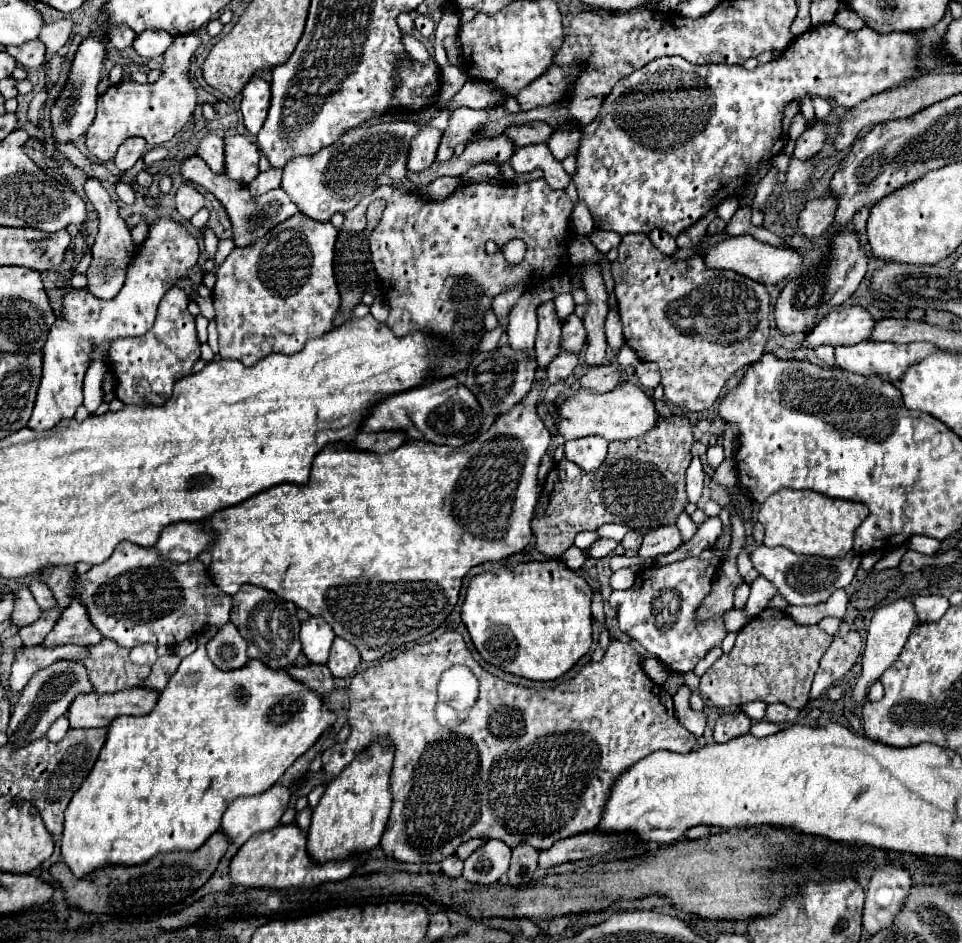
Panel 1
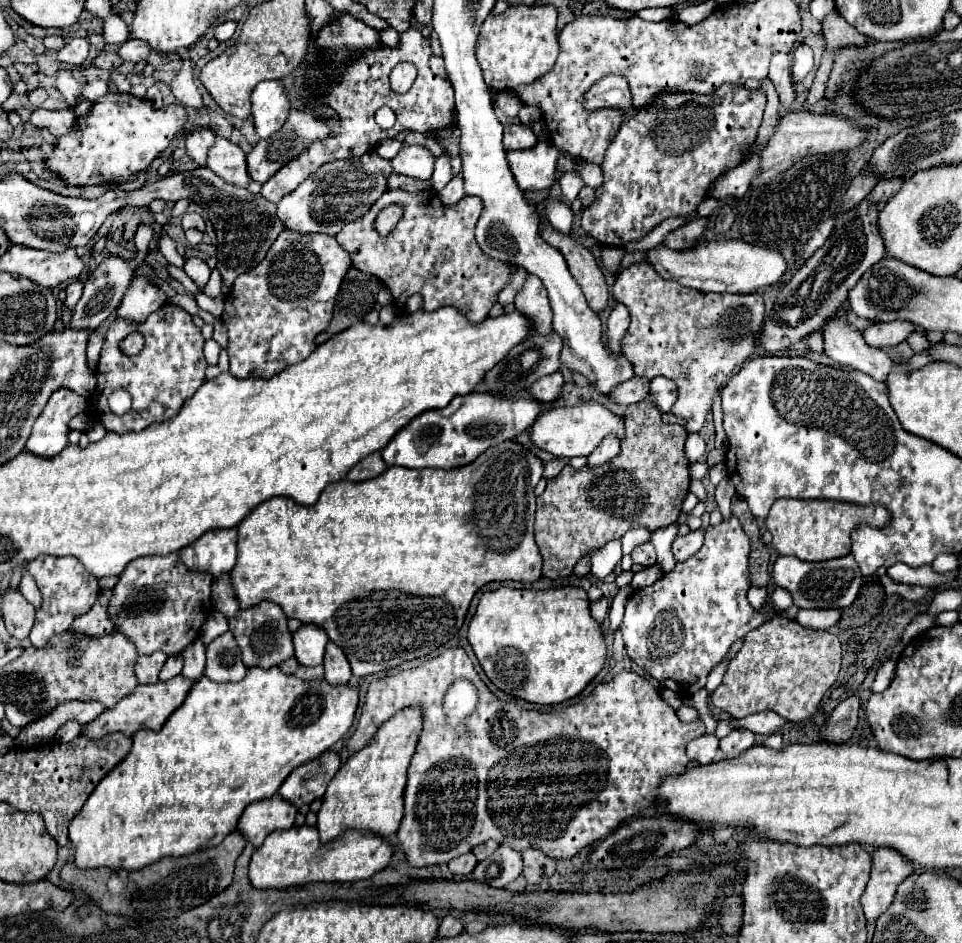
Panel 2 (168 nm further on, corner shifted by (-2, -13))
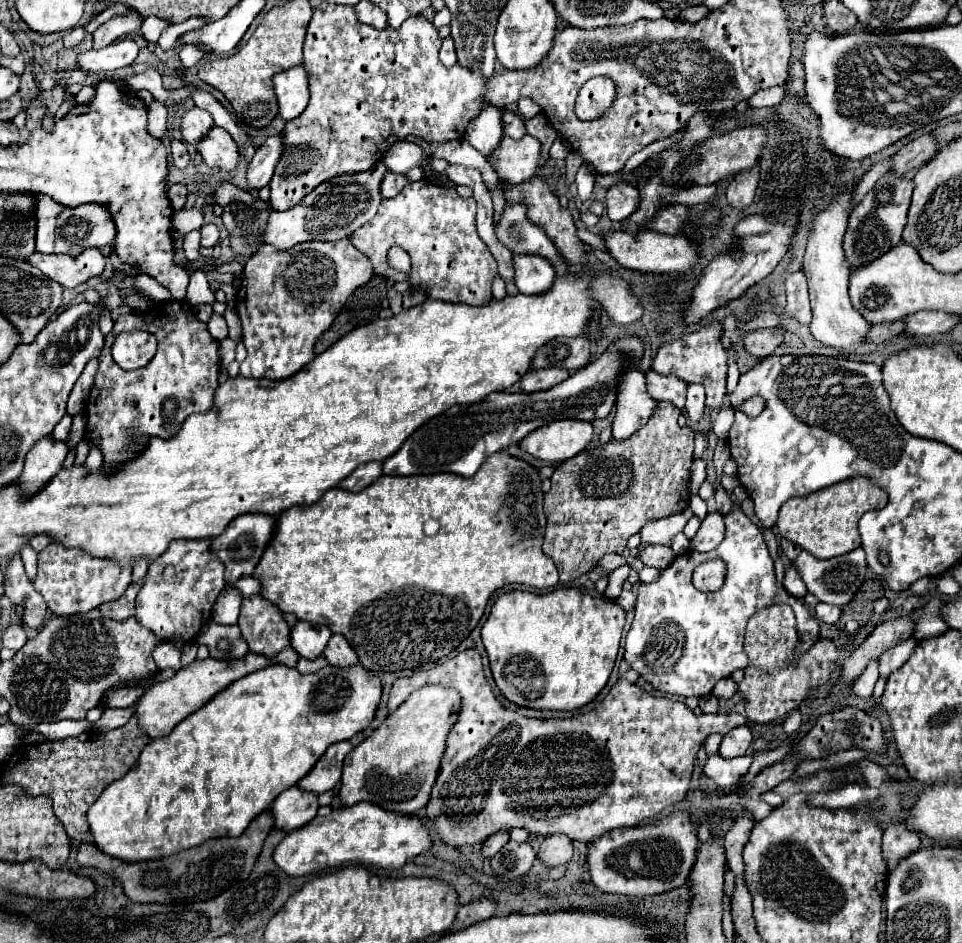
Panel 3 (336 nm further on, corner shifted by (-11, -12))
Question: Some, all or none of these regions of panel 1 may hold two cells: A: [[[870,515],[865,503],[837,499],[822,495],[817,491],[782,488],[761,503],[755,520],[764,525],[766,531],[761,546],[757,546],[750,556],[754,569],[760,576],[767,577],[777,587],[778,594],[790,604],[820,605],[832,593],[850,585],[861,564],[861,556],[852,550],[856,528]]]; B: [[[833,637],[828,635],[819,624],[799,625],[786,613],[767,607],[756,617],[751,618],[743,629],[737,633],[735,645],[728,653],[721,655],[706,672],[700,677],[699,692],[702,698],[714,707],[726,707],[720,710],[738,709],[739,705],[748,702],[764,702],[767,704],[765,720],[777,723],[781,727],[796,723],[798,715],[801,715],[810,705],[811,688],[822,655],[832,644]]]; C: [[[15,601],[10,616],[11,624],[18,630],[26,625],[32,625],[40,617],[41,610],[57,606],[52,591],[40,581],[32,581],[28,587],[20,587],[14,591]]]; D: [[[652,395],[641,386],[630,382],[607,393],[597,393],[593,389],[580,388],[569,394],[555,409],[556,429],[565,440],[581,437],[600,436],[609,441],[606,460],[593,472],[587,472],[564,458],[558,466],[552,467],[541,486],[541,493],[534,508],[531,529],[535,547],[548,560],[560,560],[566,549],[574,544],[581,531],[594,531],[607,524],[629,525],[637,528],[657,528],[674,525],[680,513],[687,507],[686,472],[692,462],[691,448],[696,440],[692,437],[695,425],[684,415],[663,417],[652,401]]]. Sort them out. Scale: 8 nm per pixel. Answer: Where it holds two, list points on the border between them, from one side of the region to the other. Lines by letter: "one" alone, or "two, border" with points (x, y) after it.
A: two, border (763, 544), (771, 547), (785, 546), (799, 554), (828, 557), (843, 556), (851, 550)
B: two, border (767, 704), (783, 702), (801, 711)
C: two, border (27, 587), (34, 599), (40, 610)
D: two, border (658, 414), (655, 425), (643, 434), (609, 442)

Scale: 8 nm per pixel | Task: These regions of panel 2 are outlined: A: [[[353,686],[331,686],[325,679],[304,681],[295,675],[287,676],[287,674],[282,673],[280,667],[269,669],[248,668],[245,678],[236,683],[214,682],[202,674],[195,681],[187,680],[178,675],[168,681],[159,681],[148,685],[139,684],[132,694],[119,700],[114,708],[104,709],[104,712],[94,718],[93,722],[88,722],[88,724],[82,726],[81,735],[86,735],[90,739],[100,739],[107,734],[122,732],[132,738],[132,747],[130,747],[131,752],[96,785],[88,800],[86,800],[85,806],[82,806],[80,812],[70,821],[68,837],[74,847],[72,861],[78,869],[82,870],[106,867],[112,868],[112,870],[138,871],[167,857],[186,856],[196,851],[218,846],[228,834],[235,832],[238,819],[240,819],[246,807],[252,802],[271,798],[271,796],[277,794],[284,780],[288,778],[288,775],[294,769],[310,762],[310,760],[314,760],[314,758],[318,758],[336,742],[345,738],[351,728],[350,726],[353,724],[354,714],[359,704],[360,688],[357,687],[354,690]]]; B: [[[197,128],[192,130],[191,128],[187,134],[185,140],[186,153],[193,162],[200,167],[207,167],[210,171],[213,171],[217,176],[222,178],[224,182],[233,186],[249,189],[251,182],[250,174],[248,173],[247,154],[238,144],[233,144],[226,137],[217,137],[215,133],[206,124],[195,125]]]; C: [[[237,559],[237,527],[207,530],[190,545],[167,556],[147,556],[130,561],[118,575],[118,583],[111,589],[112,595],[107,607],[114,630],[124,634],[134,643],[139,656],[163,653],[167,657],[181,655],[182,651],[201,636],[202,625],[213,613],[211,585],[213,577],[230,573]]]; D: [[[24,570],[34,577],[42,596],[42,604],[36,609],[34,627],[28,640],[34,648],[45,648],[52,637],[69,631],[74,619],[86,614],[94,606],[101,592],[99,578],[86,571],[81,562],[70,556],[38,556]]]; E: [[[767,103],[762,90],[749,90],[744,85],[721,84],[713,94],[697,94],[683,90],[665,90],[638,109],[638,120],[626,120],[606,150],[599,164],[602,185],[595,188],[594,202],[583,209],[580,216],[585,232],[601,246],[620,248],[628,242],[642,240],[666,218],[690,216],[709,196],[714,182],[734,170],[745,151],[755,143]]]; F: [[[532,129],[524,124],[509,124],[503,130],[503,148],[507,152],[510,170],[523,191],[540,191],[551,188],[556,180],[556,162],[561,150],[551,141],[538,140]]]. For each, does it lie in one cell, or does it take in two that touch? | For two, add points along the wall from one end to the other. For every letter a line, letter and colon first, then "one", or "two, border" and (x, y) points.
A: two, border (195, 681), (189, 687), (183, 700), (159, 729), (142, 728), (130, 736)
B: two, border (216, 136), (206, 153), (206, 166)
C: two, border (177, 552), (178, 558), (187, 567), (197, 571), (207, 571), (212, 577)
D: one
E: one
F: two, border (538, 140), (530, 149), (516, 149), (507, 152)

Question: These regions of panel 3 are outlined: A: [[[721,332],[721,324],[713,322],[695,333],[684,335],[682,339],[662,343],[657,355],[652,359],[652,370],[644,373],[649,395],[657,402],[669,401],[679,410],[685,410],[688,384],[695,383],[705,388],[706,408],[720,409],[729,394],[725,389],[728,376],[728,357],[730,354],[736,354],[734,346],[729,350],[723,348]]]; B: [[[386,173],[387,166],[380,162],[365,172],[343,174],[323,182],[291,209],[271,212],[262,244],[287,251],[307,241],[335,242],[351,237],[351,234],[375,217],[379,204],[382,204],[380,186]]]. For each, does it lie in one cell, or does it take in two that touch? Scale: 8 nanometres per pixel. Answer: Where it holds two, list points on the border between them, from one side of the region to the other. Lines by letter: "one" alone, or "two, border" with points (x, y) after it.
A: two, border (652, 370), (663, 374), (675, 374), (688, 383)
B: one

